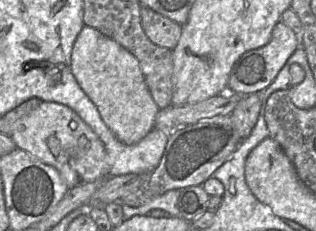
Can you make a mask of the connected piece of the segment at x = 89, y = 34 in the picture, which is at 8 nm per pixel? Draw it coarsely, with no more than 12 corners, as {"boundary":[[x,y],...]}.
{"boundary":[[84,25],[71,72],[122,143],[160,108],[138,59]]}

